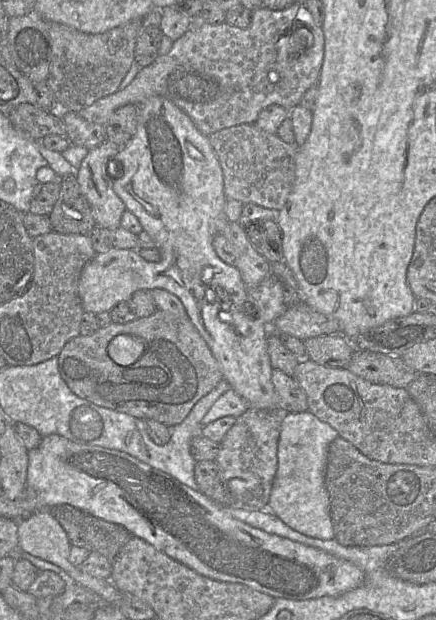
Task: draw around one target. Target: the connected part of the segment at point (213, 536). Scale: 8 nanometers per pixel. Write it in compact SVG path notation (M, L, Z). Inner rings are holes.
M57 434L47 435L38 447L28 450L26 487L41 497L41 508L72 505L93 516L122 525L133 536L145 540L158 551L203 576L243 584L273 598L307 600L338 596L359 587L364 580L363 571L352 562L237 520L225 507L200 491L193 490L173 476L123 451L77 444Z

